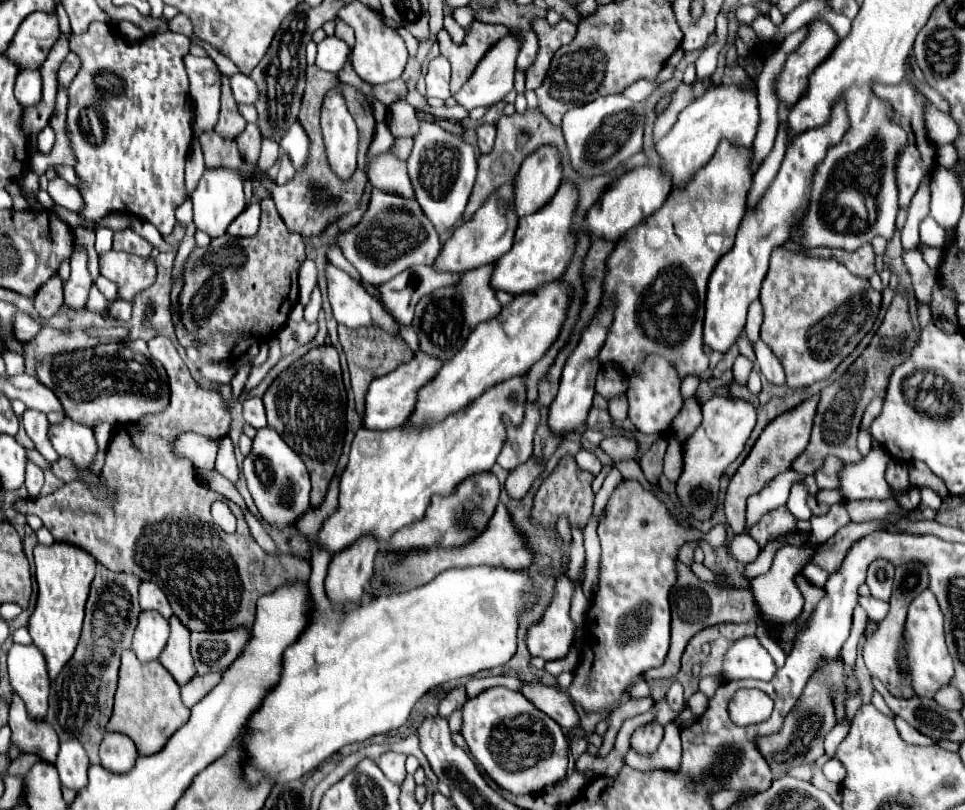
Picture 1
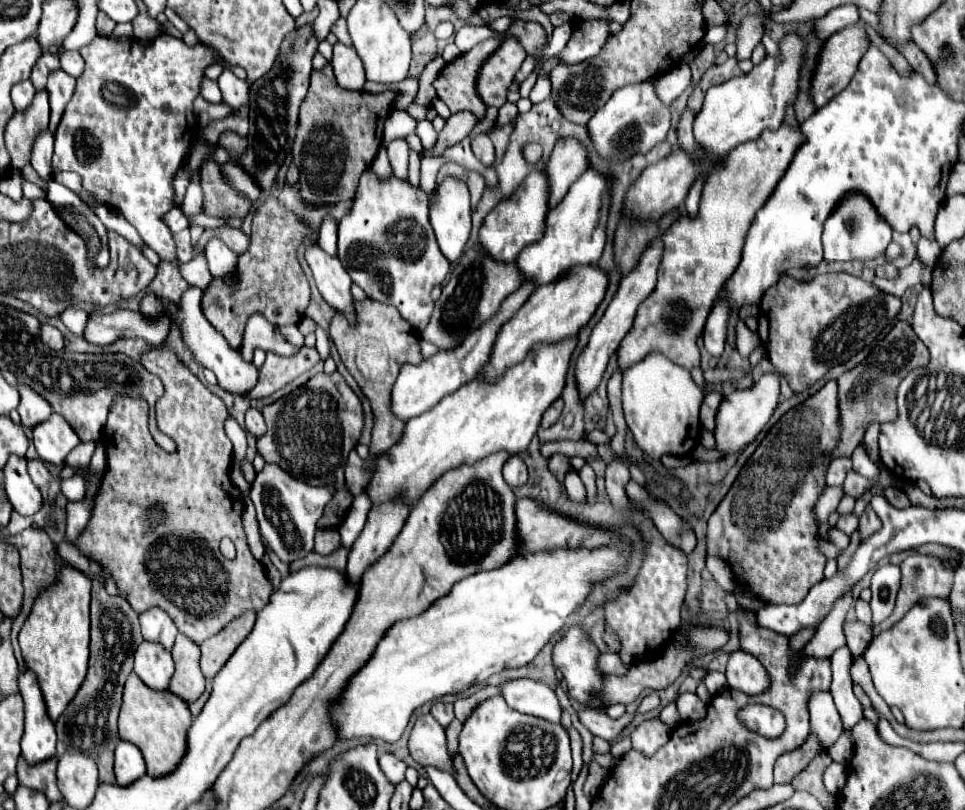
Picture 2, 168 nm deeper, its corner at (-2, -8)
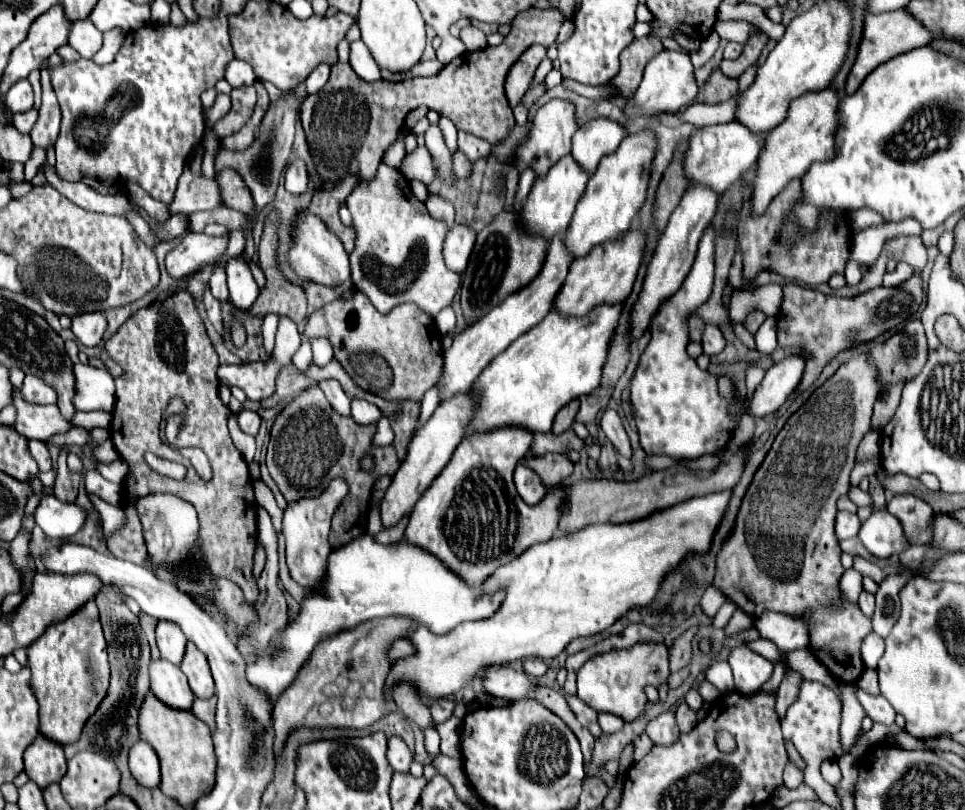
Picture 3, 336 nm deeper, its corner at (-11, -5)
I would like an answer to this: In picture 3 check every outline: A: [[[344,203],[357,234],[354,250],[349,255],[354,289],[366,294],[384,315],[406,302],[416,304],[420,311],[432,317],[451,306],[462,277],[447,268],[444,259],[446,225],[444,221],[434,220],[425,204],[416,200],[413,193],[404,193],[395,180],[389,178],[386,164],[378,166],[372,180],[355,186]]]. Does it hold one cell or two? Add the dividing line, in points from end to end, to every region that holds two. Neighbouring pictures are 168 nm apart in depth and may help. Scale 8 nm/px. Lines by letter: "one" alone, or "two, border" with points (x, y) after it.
A: one

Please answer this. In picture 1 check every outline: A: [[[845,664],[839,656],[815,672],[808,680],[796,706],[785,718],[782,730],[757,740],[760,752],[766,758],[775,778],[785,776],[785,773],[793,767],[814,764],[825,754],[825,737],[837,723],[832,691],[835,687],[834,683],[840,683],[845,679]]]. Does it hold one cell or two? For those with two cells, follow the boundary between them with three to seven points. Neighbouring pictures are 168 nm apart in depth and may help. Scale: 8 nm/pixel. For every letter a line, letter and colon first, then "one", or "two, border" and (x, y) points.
A: one

